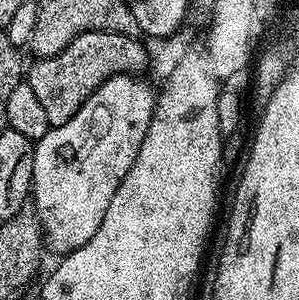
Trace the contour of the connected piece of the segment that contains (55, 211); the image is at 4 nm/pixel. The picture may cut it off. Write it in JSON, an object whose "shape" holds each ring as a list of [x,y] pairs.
{"shape":[[[118,74],[116,78],[102,82],[69,121],[50,127],[34,143],[29,171],[29,198],[32,203],[35,201],[33,214],[41,227],[45,246],[53,253],[66,256],[90,240],[93,232],[97,232],[109,208],[109,200],[113,200],[115,189],[127,175],[127,169],[135,160],[135,151],[143,143],[147,124],[155,112],[156,101],[156,87],[142,82],[139,76]]]}

